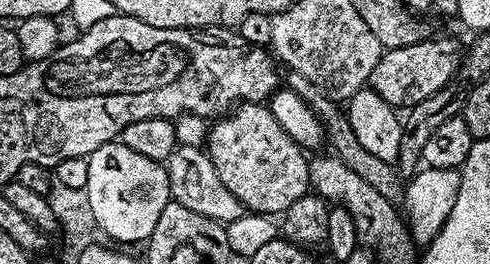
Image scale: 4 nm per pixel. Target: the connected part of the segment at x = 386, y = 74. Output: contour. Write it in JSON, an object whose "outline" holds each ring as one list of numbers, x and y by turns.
{"outline":[[438,36,435,40,420,38,408,46,387,48,376,62,376,70,372,70,368,86,395,110,409,110,424,102,424,98,432,98,432,94,442,90,448,81,454,79,463,55,464,44,454,36]]}

